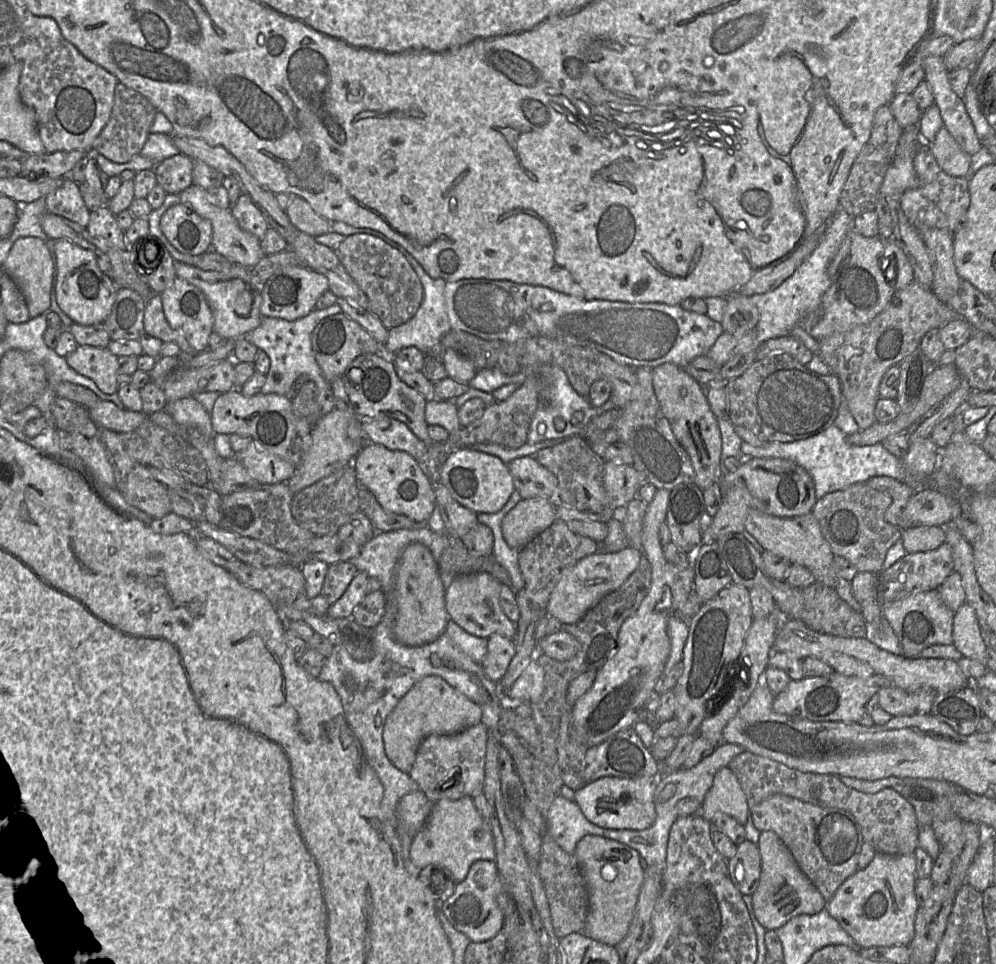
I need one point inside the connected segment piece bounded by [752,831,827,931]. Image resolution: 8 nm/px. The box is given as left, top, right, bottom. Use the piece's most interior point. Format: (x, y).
(784, 891)

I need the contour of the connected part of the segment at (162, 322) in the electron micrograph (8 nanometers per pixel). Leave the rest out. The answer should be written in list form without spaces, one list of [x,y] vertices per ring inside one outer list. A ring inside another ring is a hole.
[[[153,294],[146,299],[144,330],[146,334],[158,338],[163,343],[175,342],[186,356],[193,357],[197,354],[197,351],[189,345],[184,335],[170,327],[158,294]]]

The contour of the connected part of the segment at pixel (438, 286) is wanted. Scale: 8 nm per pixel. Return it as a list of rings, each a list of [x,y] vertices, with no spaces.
[[[341,221],[330,222],[330,225],[331,230],[344,236],[364,233],[380,238],[385,243],[398,250],[407,259],[422,283],[424,297],[416,314],[406,323],[390,329],[386,342],[384,344],[381,344],[382,350],[385,352],[386,356],[394,356],[400,349],[414,346],[422,351],[426,356],[435,358],[438,358],[440,356],[441,359],[441,338],[445,333],[452,329],[449,323],[448,315],[446,313],[446,305],[444,299],[444,289],[447,282],[441,278],[432,278],[405,248],[377,230],[363,227],[354,227]]]

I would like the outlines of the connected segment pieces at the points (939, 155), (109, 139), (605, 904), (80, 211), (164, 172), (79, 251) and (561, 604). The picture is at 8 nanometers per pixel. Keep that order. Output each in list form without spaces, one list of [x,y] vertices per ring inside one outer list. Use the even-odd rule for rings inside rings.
[[[944,126],[930,146],[937,164],[946,174],[952,177],[968,177],[971,156],[963,151]]]
[[[118,82],[114,91],[114,104],[111,116],[95,139],[91,150],[117,163],[130,161],[133,157],[140,154],[151,132],[156,113],[156,108],[146,97]]]
[[[585,835],[576,844],[574,855],[580,865],[589,897],[583,934],[616,946],[627,935],[638,901],[644,870],[639,852],[626,844],[597,835]]]
[[[71,177],[63,178],[62,184],[45,197],[47,211],[62,216],[81,227],[88,226],[90,212],[81,196],[79,184]]]
[[[179,153],[159,162],[154,170],[157,183],[167,194],[179,194],[191,185],[194,160]]]
[[[67,239],[55,240],[54,248],[58,276],[56,298],[59,307],[74,323],[84,326],[104,323],[111,313],[118,287],[99,269],[97,254]]]
[[[627,546],[614,553],[598,551],[563,568],[549,597],[548,617],[557,619],[561,624],[576,623],[603,597],[618,589],[627,580],[637,568],[641,555],[640,550]]]

